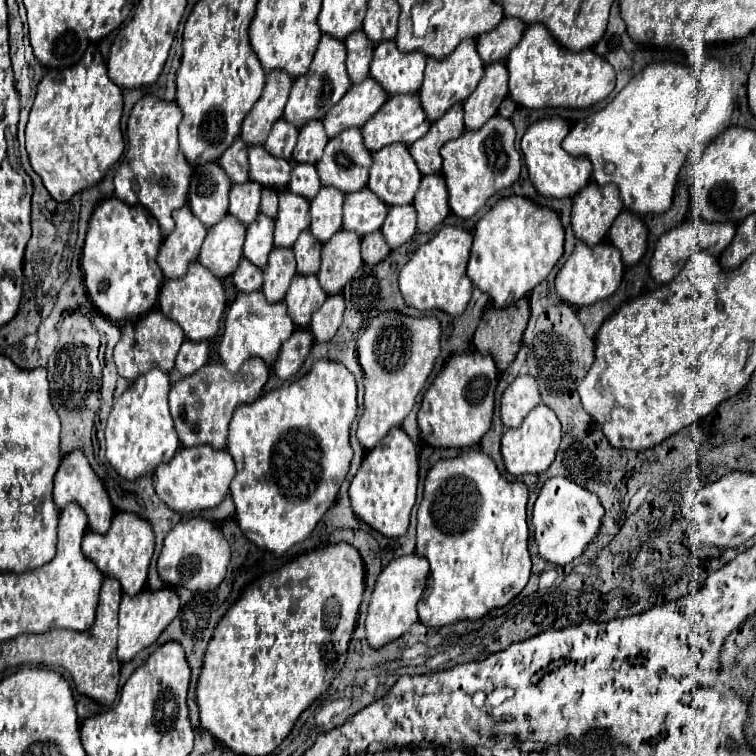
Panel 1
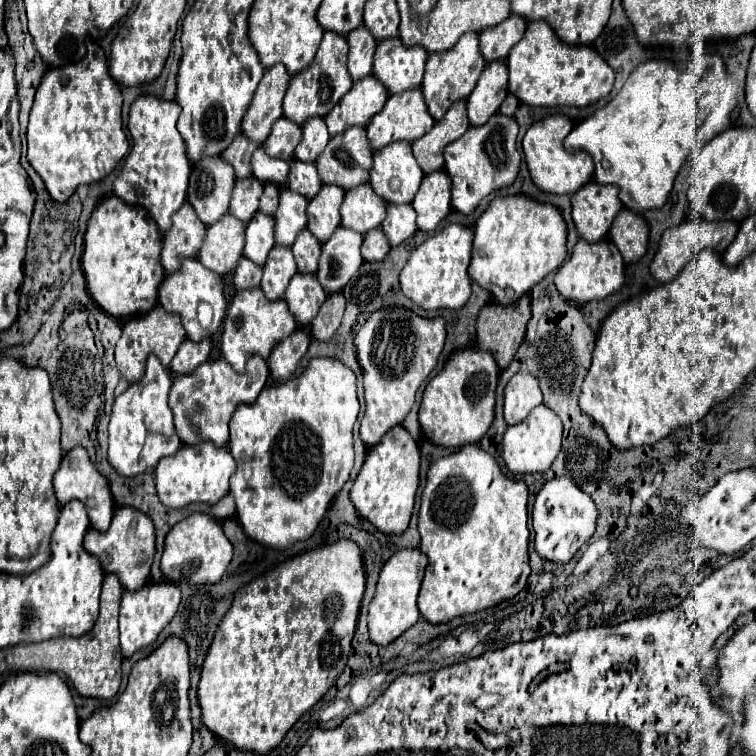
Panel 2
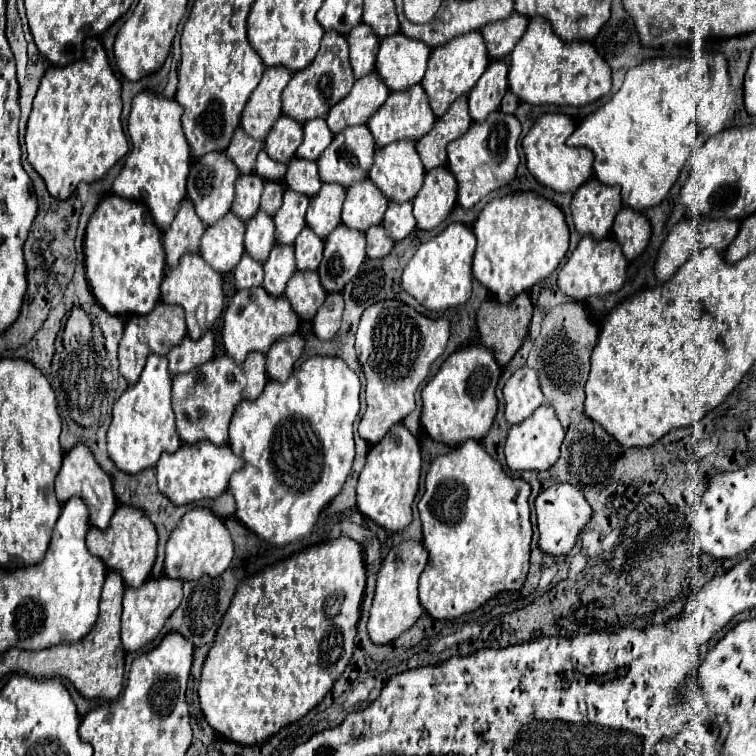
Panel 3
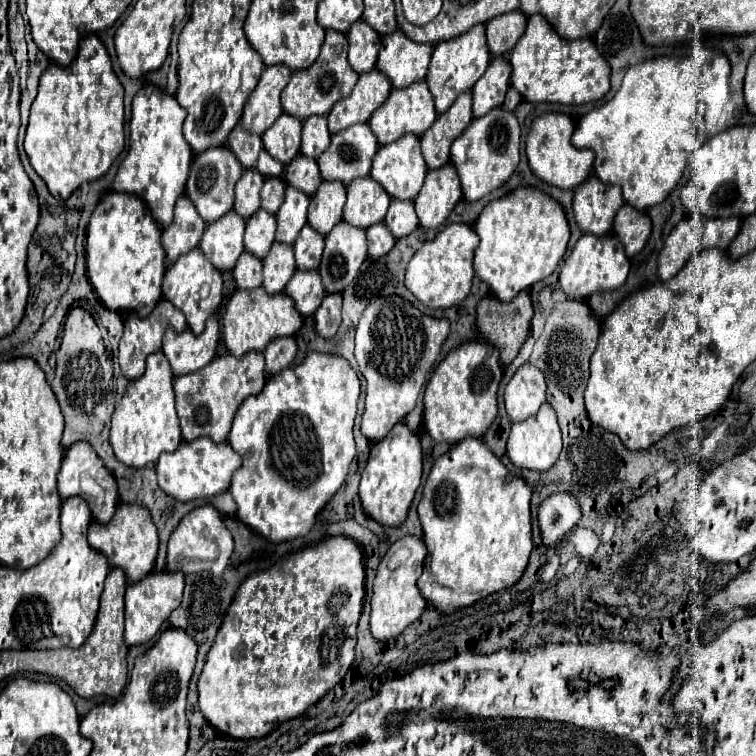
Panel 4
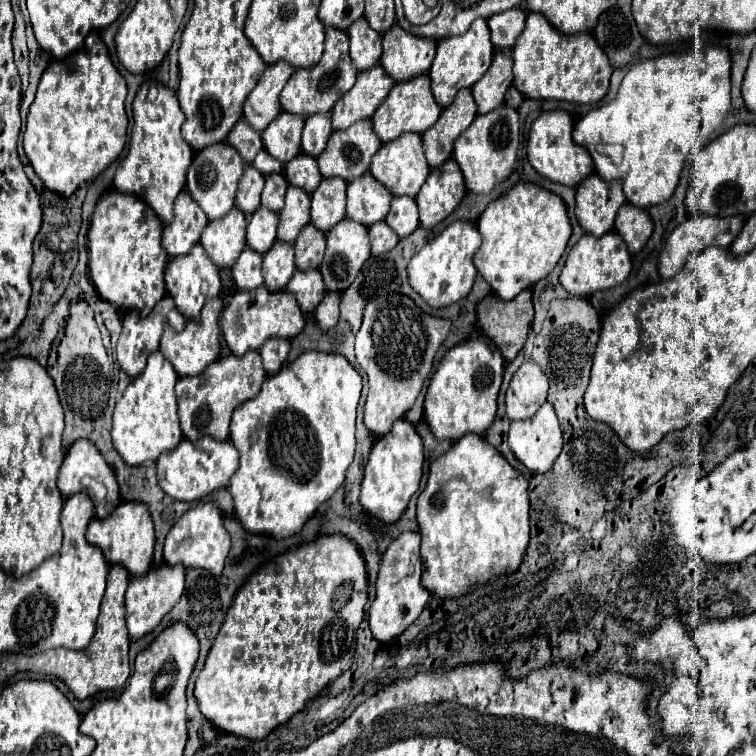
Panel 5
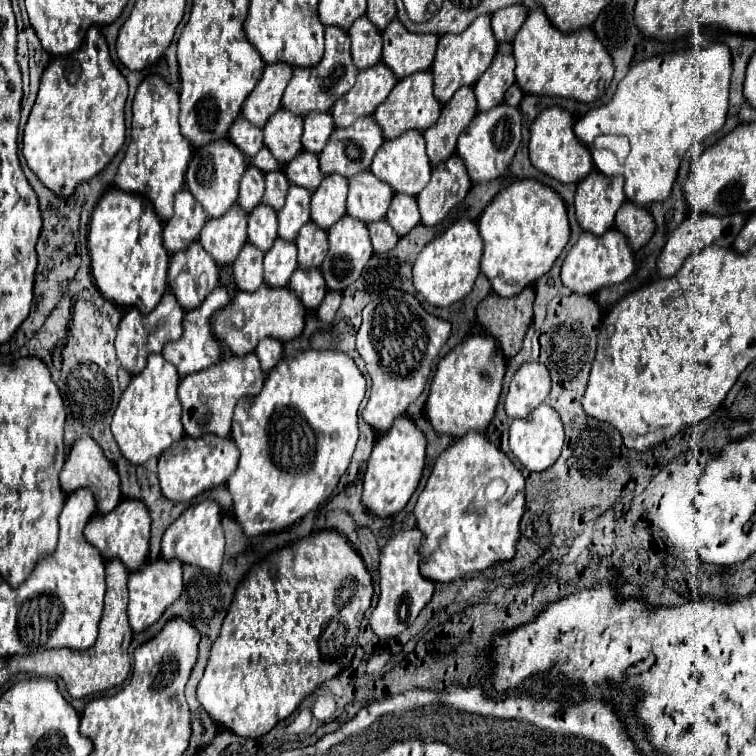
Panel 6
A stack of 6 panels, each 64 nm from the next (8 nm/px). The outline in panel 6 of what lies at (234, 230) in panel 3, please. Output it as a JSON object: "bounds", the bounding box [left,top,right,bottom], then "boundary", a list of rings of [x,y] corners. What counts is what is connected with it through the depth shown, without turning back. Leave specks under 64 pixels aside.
{"bounds":[200,204,248,264],"boundary":[[[234,204],[224,216],[208,218],[200,232],[200,242],[208,254],[214,256],[216,264],[232,264],[246,244],[248,214],[240,204]]]}

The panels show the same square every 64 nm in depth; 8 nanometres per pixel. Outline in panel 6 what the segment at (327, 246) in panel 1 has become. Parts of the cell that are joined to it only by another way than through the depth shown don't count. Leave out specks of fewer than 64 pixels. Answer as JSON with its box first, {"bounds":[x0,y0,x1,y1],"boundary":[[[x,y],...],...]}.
{"bounds":[320,214,372,292],"boundary":[[[346,214],[328,230],[328,242],[330,242],[330,248],[328,248],[328,254],[326,254],[320,270],[324,274],[326,286],[330,290],[342,292],[344,288],[348,288],[352,282],[356,282],[360,278],[362,270],[366,268],[368,260],[372,258],[370,232],[368,232],[368,226],[364,222]]]}

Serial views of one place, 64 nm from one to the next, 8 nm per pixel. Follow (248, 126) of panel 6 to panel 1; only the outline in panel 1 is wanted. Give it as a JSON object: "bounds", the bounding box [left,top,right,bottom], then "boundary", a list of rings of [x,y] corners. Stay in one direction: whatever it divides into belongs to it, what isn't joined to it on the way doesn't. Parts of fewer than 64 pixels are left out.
{"bounds":[218,138,248,184],"boundary":[[[236,138],[234,144],[222,154],[218,162],[230,176],[232,184],[240,184],[248,180],[248,146],[242,138]]]}

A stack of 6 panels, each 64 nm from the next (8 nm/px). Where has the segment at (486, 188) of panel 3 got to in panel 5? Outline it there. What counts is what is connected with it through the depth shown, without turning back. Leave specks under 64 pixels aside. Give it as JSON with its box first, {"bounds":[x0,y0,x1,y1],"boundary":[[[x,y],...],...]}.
{"bounds":[454,106,520,192],"boundary":[[[500,106],[488,114],[478,114],[464,134],[454,142],[454,160],[458,162],[466,188],[472,192],[490,192],[494,184],[508,178],[514,168],[520,146],[520,116],[510,106]]]}

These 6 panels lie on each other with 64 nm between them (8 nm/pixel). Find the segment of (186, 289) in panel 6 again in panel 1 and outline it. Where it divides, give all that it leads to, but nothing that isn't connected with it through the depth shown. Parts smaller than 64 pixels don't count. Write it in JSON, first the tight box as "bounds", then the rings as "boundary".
{"bounds":[158,262,226,342],"boundary":[[[192,262],[182,278],[172,278],[164,282],[158,296],[158,304],[168,318],[176,320],[182,326],[188,340],[200,342],[214,338],[220,330],[220,320],[226,310],[226,296],[222,282],[212,276],[212,272],[208,272],[208,268],[204,268],[200,262]]]}

